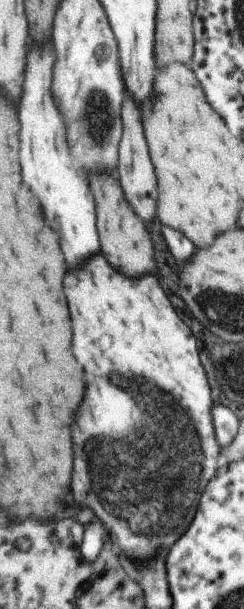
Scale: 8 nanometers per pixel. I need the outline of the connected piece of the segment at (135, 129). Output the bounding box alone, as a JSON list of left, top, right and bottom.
[116,90,156,225]

